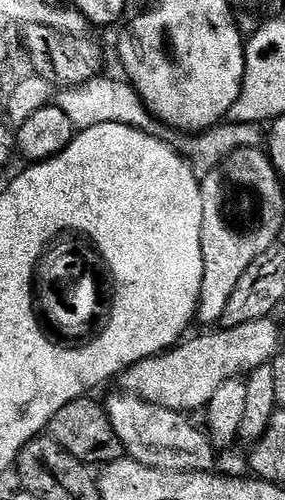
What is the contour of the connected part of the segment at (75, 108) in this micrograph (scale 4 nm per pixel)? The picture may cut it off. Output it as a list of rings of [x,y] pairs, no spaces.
[[[98,77],[78,87],[61,89],[56,92],[55,105],[67,115],[71,125],[77,131],[86,131],[95,125],[107,125],[108,123],[129,125],[171,145],[198,173],[215,171],[226,157],[243,147],[253,151],[257,146],[260,148],[264,144],[265,133],[258,124],[231,124],[222,121],[204,133],[176,131],[166,123],[154,119],[152,113],[145,108],[143,100],[137,96],[137,90],[134,89],[132,83],[124,78],[121,78],[122,80],[105,78]]]

